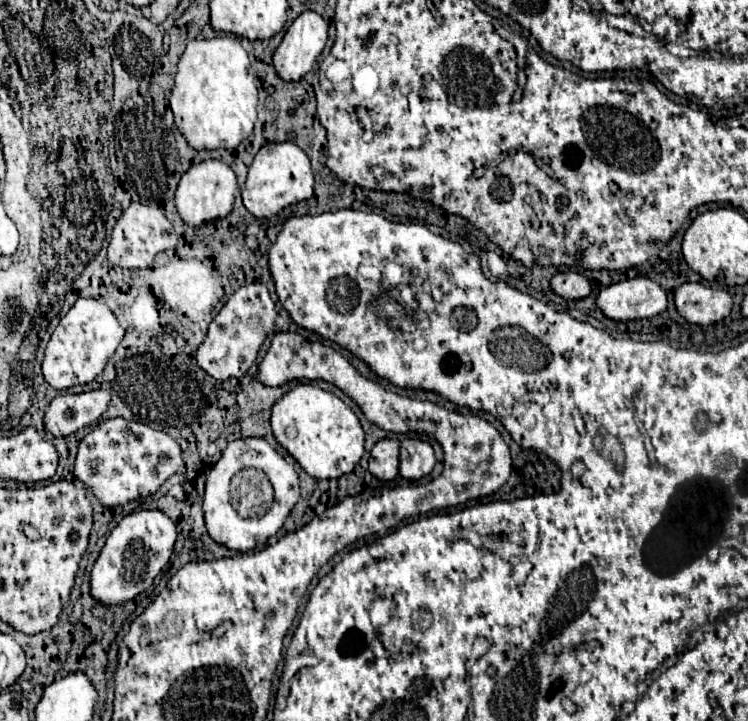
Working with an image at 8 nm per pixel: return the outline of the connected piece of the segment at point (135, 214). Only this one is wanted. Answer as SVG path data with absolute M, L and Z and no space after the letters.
M132 202L112 230L112 238L108 244L108 262L120 268L148 268L158 252L174 248L176 242L178 240L172 224L156 206Z

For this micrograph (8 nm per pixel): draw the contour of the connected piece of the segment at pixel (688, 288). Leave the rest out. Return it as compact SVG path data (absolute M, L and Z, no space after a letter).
M688 282L676 290L674 304L680 316L688 322L708 326L730 316L732 296L726 290L710 288L700 282Z

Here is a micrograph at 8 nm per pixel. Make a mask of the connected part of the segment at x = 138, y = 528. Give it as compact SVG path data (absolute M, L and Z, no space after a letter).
M140 510L124 516L108 536L90 574L90 590L102 604L122 604L148 590L160 570L168 564L178 530L176 522L162 510Z

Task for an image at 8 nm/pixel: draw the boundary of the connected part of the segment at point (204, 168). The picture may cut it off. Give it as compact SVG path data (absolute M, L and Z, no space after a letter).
M204 160L200 164L190 166L190 170L182 176L174 202L176 202L180 218L188 226L200 226L212 220L226 218L232 210L236 192L238 192L238 184L236 184L236 174L232 172L232 168L220 160Z

